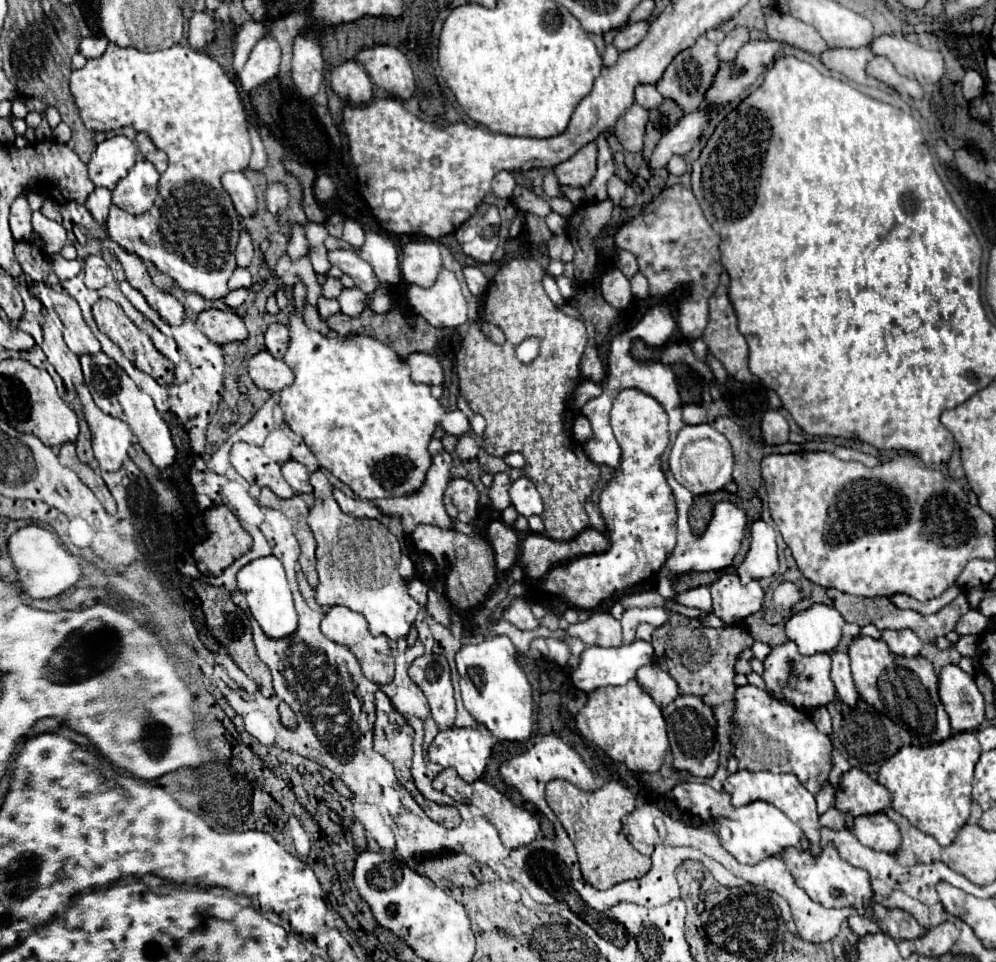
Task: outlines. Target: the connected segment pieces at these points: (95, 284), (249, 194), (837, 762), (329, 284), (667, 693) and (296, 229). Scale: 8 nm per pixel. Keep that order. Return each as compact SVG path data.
M90 255L86 259L84 273L86 273L84 281L86 281L88 289L100 289L100 287L106 287L106 285L110 285L114 281L112 271L110 271L110 267L104 261L102 255Z
M224 173L222 177L222 185L224 189L230 193L234 205L236 205L236 211L242 215L242 217L250 217L258 211L258 201L256 201L256 189L254 185L246 179L244 173Z
M834 747L832 749L832 773L830 773L830 781L834 785L834 789L838 787L838 781L840 781L840 775L846 773L850 769L850 763L842 757L842 753Z
M326 279L326 283L322 285L322 295L326 297L326 299L338 299L338 295L342 293L342 283L340 283L340 279Z
M654 663L642 667L636 675L636 681L660 707L666 707L678 697L676 681Z
M292 225L290 237L288 237L288 257L292 261L304 257L308 253L308 239L306 239L306 227L304 225Z

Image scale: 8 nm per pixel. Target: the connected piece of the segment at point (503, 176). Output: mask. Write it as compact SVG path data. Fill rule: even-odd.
M500 171L492 181L492 193L502 199L510 199L514 193L514 187L516 187L516 181L514 181L512 173L508 173L508 171Z

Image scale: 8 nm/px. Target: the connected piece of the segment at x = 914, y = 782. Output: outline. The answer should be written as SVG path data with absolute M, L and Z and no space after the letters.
M954 733L946 741L930 747L904 745L900 753L884 761L878 773L878 783L890 789L892 809L908 817L908 821L922 833L936 837L940 845L950 845L970 815L970 781L978 757L980 743L974 733Z

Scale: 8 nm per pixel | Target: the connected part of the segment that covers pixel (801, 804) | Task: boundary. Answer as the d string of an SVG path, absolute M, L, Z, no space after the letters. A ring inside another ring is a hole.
M738 771L738 773L728 775L728 779L724 781L724 791L728 791L732 795L732 805L736 805L736 807L752 803L752 801L768 801L768 803L776 805L794 823L798 823L802 827L804 835L810 841L812 855L820 853L820 823L818 823L818 813L816 813L816 801L814 801L814 795L808 793L800 785L800 781L796 781L796 777L792 777L788 773L770 773L770 771L758 771L758 773Z

